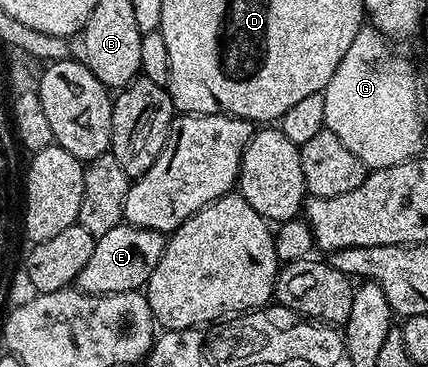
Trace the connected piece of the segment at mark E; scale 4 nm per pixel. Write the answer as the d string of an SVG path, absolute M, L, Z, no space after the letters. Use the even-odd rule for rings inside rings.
M118 224L109 234L98 237L93 250L93 258L89 258L89 266L81 270L78 285L92 294L104 292L134 292L142 289L165 247L165 236L162 231L137 224Z

